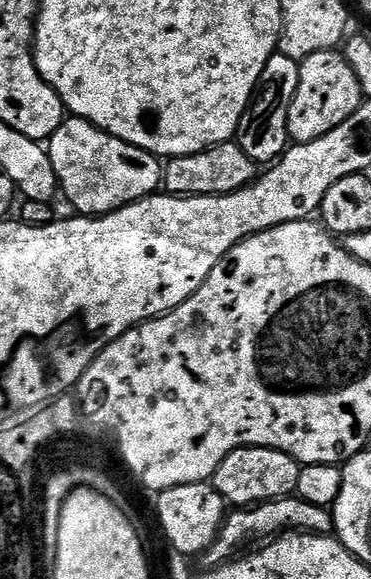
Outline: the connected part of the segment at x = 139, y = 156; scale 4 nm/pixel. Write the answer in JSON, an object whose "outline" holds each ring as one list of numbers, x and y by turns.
{"outline":[[64,119,63,125,50,138,49,151,62,195,67,195,68,202,76,208,74,211,81,216,107,216,118,208,144,200,146,196,156,195,163,182,164,165,161,163,160,157,141,150,129,142,121,142,121,138,113,138,113,134,102,132,100,128,93,126,87,120]]}

